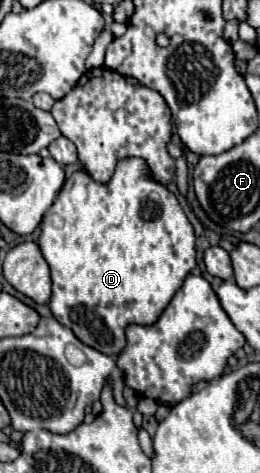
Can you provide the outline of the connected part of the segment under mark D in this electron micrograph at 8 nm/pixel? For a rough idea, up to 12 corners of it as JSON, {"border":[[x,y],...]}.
{"border":[[142,158],[44,214],[50,310],[118,356],[196,266]]}

